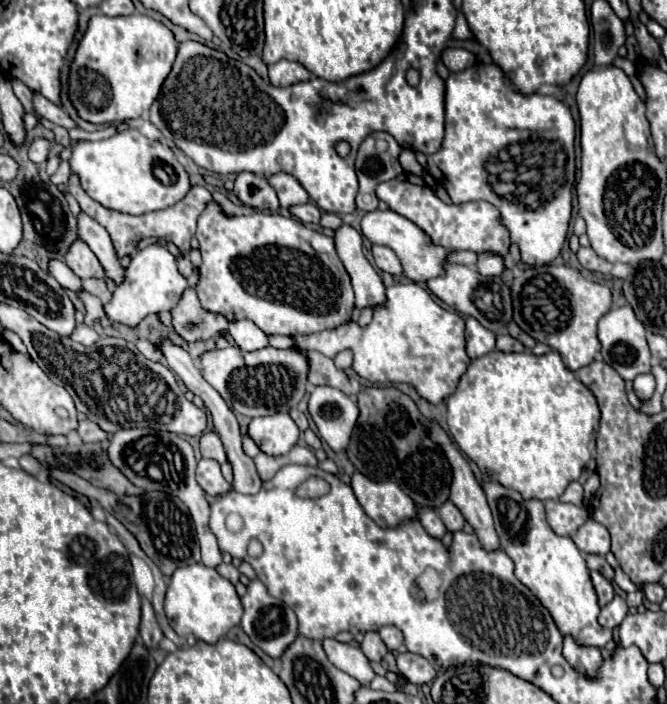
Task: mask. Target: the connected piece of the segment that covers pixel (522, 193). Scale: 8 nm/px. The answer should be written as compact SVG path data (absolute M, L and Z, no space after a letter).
M474 65L470 69L464 69L460 73L450 73L446 79L446 135L442 141L442 149L434 155L428 155L428 165L426 169L432 173L432 177L436 181L440 181L452 203L466 203L466 201L478 201L484 199L488 203L492 203L496 209L500 209L506 227L510 229L510 237L512 243L518 245L520 253L522 253L522 263L526 265L548 265L550 261L554 261L560 255L560 249L566 241L568 235L568 227L570 227L570 217L572 217L572 187L574 187L574 179L576 179L576 155L574 155L574 137L576 137L576 123L570 115L570 109L566 109L566 105L554 97L548 95L540 95L534 93L530 97L516 93L514 89L508 87L508 81L504 79L504 73L496 67L496 65Z

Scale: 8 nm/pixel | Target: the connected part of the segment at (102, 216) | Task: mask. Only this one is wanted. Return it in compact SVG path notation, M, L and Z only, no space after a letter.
M76 173L70 175L68 179L68 191L76 197L76 201L80 203L82 211L86 215L90 215L92 219L96 219L110 235L112 239L112 245L116 249L116 257L118 259L124 259L128 255L132 255L136 251L136 245L146 239L146 237L158 237L158 239L164 239L164 241L170 241L174 243L178 249L180 249L180 255L184 257L188 251L190 251L190 241L194 237L194 231L196 231L196 219L200 217L200 213L204 211L206 203L212 199L210 193L204 189L204 187L192 187L188 191L188 195L178 201L176 205L168 207L168 209L162 209L162 211L152 211L152 213L146 213L146 215L126 215L126 213L120 213L120 211L112 211L112 209L106 209L102 207L98 201L94 201L92 197L88 197L88 193L80 187L80 179Z

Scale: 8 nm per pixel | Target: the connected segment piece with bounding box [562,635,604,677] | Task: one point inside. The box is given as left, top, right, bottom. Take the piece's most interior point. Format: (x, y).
(586, 660)

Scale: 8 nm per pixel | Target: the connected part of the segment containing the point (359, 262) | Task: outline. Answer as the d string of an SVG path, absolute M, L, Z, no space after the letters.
M340 225L334 231L336 253L342 259L354 287L356 307L362 309L366 305L378 307L384 301L384 285L376 269L368 263L362 253L362 237L350 225Z

